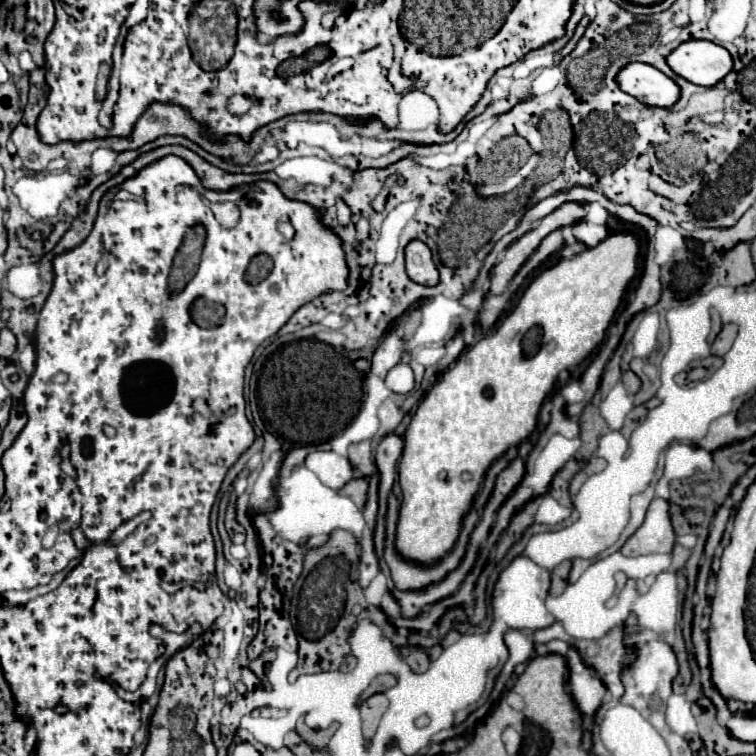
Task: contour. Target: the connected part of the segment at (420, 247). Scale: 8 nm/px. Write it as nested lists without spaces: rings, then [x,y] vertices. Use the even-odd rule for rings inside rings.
[[[413,239],[407,247],[405,247],[405,265],[407,265],[407,275],[421,285],[437,285],[439,281],[439,271],[433,263],[433,255],[431,249],[419,241]]]

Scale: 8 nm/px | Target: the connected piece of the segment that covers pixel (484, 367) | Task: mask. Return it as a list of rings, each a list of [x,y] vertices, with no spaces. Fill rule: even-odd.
[[[611,233],[609,237],[605,237],[597,247],[587,247],[583,249],[581,253],[577,253],[573,259],[559,259],[555,265],[551,265],[549,269],[541,271],[531,283],[529,287],[523,291],[523,295],[519,297],[519,301],[515,303],[515,307],[511,309],[511,313],[501,321],[501,325],[497,327],[497,331],[491,335],[491,337],[485,337],[481,341],[477,341],[475,345],[471,345],[469,349],[465,349],[465,353],[459,355],[459,359],[441,375],[441,379],[437,381],[437,385],[433,385],[433,389],[423,397],[423,401],[419,403],[415,415],[411,417],[411,423],[405,431],[405,449],[403,449],[403,457],[399,461],[399,485],[401,485],[401,495],[403,495],[403,501],[401,501],[401,511],[399,511],[399,523],[397,523],[397,551],[409,559],[409,561],[415,561],[415,563],[435,563],[441,555],[445,555],[453,543],[457,541],[457,535],[459,535],[459,527],[461,527],[461,519],[463,519],[463,513],[469,511],[471,507],[471,501],[473,501],[473,495],[477,493],[481,481],[483,481],[483,475],[485,471],[489,469],[489,465],[501,455],[505,453],[511,445],[519,445],[533,429],[535,429],[535,423],[537,423],[537,413],[539,413],[539,407],[543,403],[543,399],[547,397],[547,393],[554,388],[554,384],[557,382],[559,374],[562,371],[569,370],[570,368],[579,365],[605,337],[605,329],[609,327],[621,299],[623,299],[623,293],[629,285],[629,281],[633,279],[633,275],[637,273],[637,253],[639,253],[639,245],[637,245],[637,237],[633,233]],[[531,327],[541,327],[543,329],[543,341],[541,341],[541,349],[533,355],[533,357],[525,357],[523,355],[523,349],[521,349],[521,341],[523,337],[527,335],[527,331]]]

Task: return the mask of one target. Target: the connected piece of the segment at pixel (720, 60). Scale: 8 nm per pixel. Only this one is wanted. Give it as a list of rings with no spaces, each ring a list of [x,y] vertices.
[[[685,41],[667,55],[667,65],[683,79],[711,87],[719,83],[731,69],[733,59],[727,49],[711,41]]]

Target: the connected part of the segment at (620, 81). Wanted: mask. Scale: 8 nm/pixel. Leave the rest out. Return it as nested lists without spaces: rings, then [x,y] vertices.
[[[627,63],[615,75],[615,81],[621,91],[633,95],[645,105],[671,107],[679,99],[679,87],[647,63]]]

